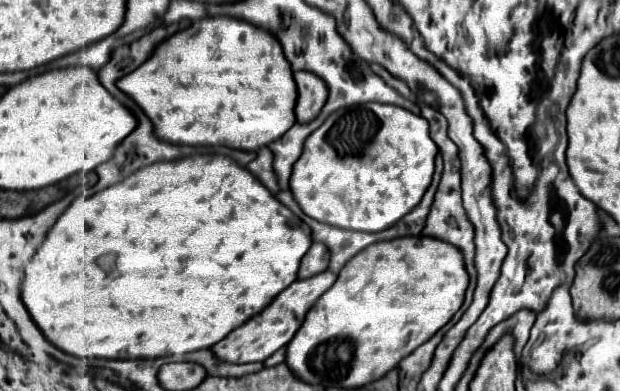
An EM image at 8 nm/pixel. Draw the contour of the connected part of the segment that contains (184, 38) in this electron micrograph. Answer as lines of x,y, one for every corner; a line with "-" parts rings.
230,16
204,18
204,32
200,24
172,34
156,46
152,56
142,66
120,78
118,88
144,110
154,126
154,134
170,144
222,144
236,150
256,152
280,138
296,122
296,82
280,42
274,34
268,34
268,30
260,30
250,22

